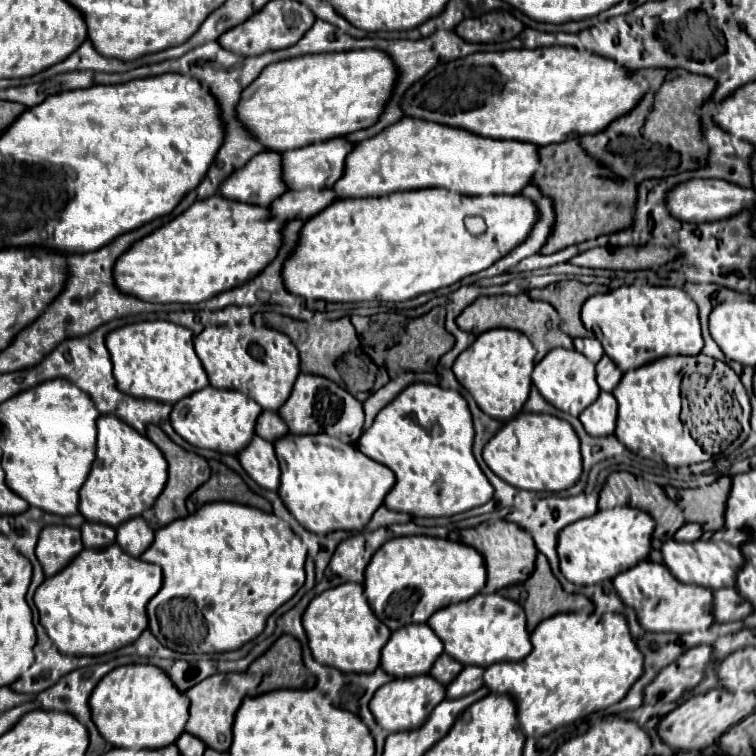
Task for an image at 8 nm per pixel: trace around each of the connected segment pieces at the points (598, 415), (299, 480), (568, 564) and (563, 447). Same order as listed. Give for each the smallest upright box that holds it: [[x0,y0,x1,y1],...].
[[579,392,617,436],[273,434,395,534],[557,506,653,584],[483,412,581,492]]

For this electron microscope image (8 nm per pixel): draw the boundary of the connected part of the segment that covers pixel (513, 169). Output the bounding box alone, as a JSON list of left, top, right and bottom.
[335,118,541,198]

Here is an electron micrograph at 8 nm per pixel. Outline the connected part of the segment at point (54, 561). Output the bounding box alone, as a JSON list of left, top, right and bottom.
[35,526,83,576]

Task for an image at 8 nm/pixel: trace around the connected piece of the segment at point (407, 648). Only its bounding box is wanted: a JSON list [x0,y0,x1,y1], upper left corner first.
[381,624,443,678]

